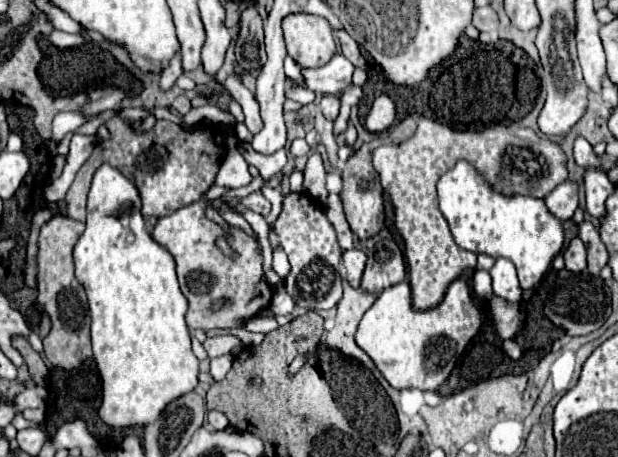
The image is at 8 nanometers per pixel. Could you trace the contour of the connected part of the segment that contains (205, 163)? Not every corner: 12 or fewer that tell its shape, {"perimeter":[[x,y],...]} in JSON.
{"perimeter":[[120,116],[66,194],[86,220],[102,162],[140,190],[144,216],[204,198],[228,154],[222,132],[170,120],[136,134]]}

